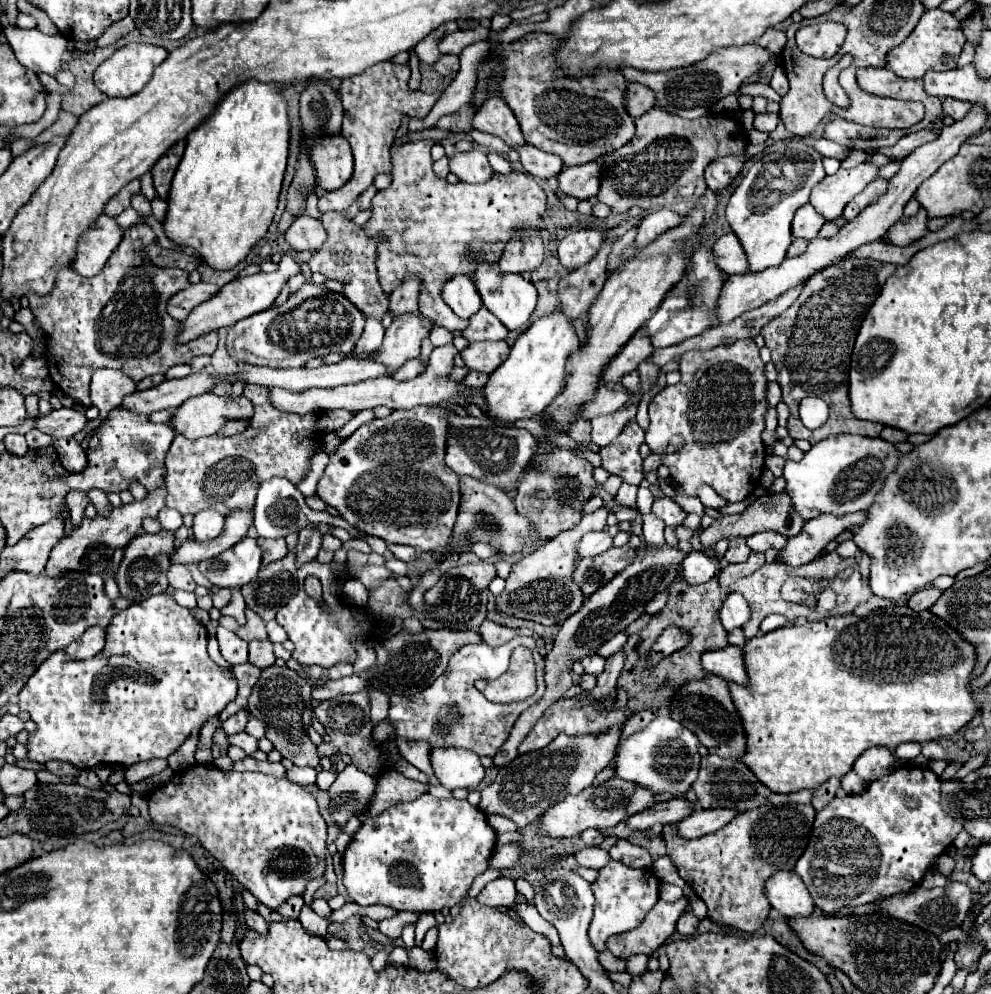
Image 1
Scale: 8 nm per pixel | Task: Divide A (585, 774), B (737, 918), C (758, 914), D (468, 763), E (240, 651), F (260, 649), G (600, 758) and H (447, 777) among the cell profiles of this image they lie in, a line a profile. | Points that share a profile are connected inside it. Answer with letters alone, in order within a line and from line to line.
A G
B C
D H
E
F

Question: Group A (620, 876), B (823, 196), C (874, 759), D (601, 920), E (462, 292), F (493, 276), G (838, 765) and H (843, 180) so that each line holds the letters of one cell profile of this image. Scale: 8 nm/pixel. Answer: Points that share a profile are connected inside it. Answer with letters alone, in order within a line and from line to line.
A D
B H
C
E
F
G

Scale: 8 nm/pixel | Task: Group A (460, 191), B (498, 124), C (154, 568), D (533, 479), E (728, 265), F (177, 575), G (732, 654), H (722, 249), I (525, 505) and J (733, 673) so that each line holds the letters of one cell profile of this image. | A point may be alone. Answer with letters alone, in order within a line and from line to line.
A
B
C
D I
E H
F
G J

